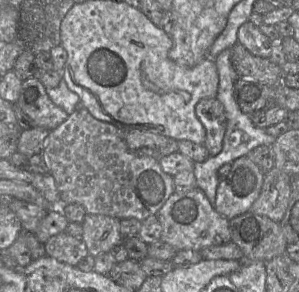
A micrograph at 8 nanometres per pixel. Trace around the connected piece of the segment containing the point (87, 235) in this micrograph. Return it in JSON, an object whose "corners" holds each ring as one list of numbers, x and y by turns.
{"corners":[[86,214,83,222,82,240,89,255,109,252,114,246,123,242,120,232,121,219,105,215]]}

